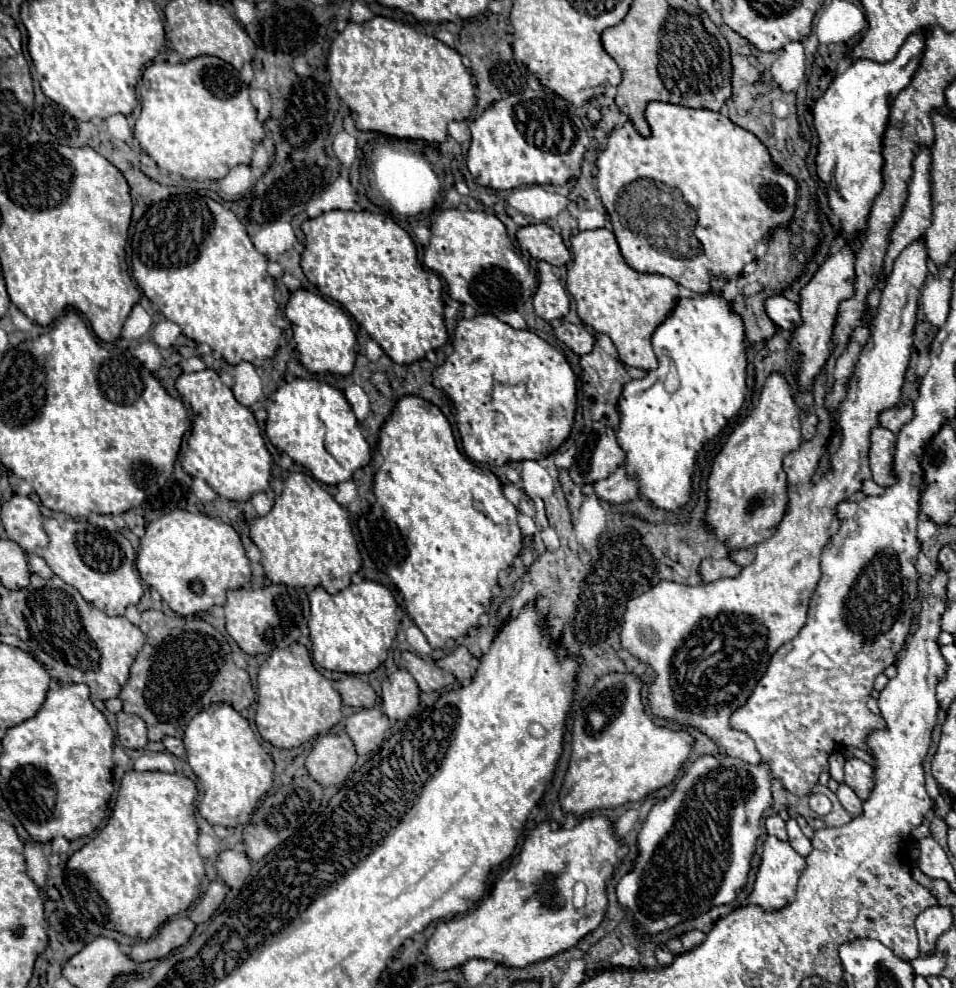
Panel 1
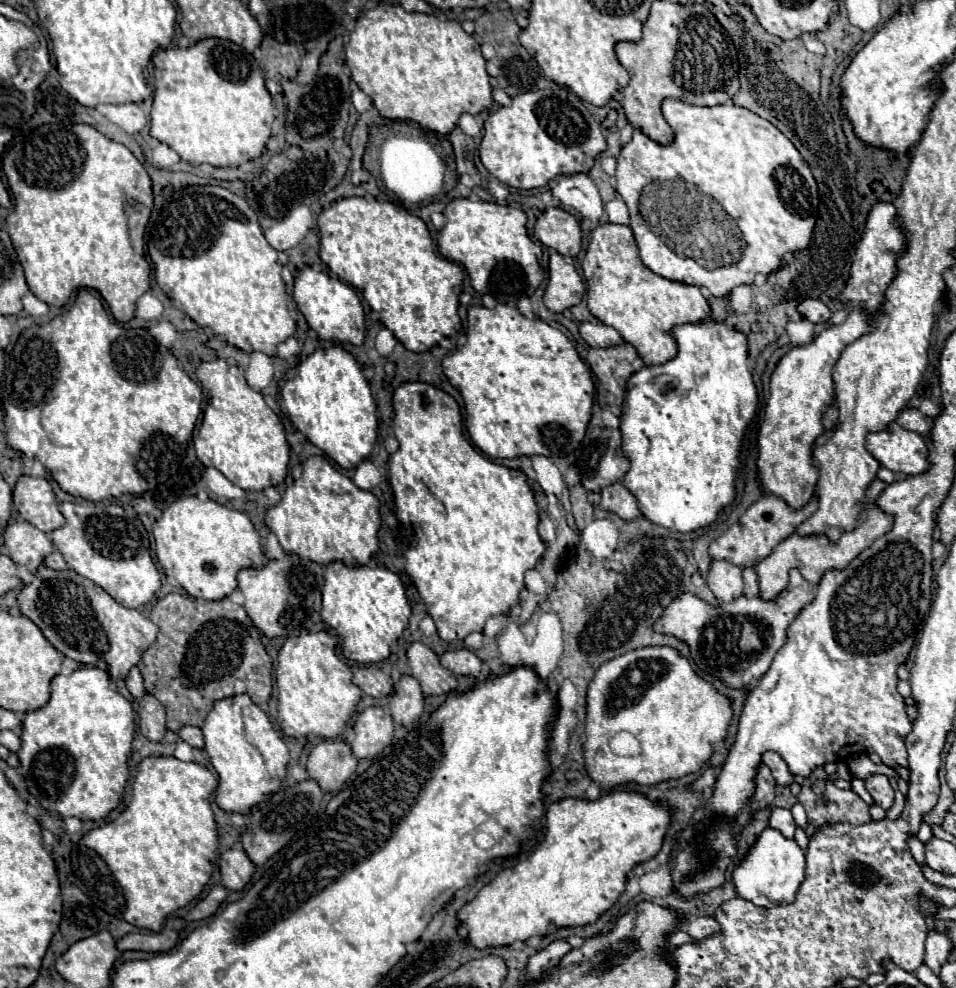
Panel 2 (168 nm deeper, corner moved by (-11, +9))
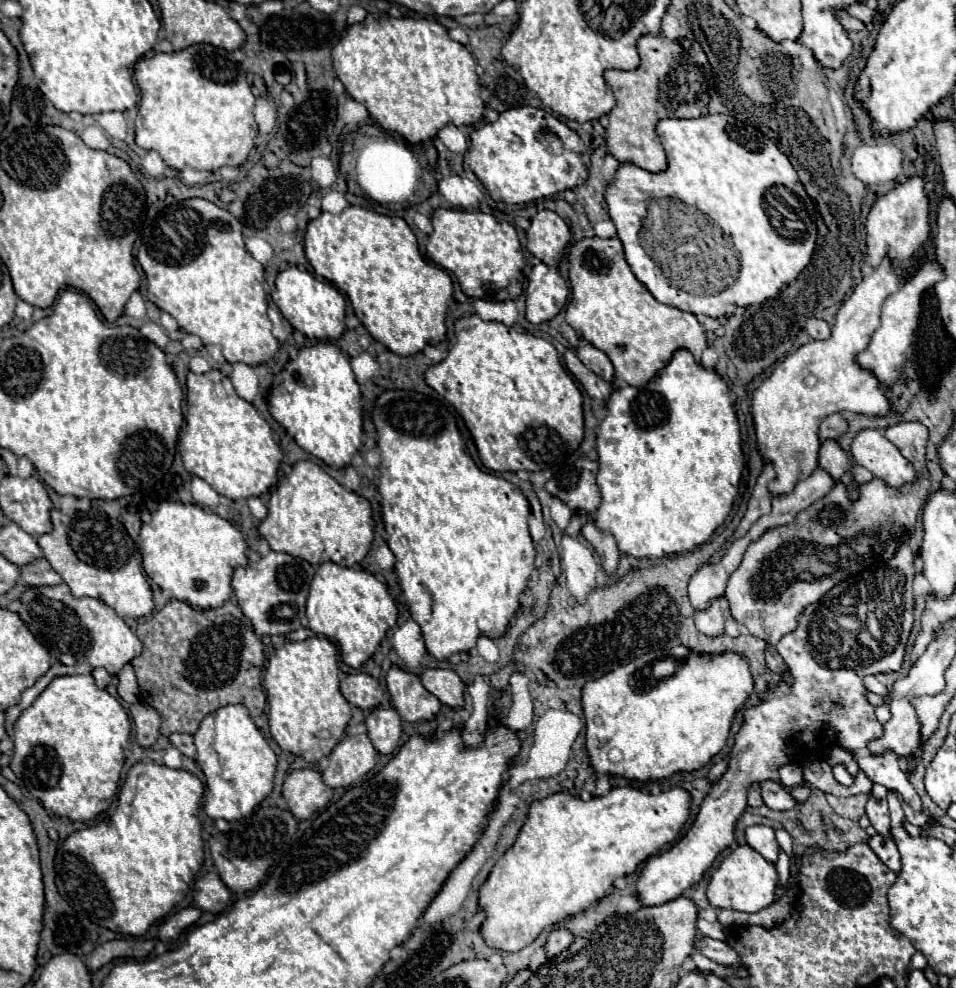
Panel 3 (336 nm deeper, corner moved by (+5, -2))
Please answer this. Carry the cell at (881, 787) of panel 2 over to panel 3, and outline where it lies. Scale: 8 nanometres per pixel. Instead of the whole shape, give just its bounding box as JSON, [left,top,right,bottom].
[866,785,890,837]

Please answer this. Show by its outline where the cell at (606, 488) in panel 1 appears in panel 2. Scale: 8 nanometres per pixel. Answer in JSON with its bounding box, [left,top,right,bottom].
[600,482,640,522]

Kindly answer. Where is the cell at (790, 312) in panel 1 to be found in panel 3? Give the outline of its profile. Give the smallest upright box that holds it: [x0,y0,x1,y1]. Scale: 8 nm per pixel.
[804,317,830,339]

